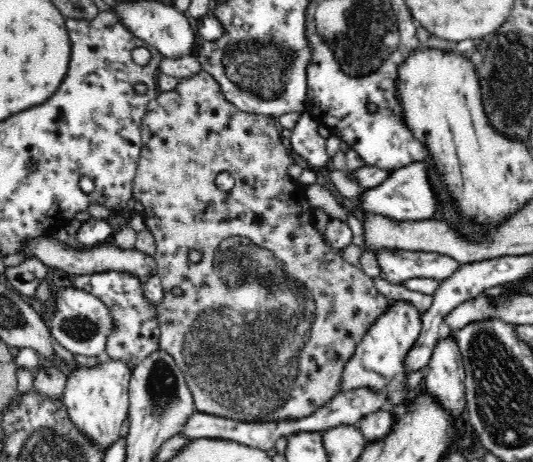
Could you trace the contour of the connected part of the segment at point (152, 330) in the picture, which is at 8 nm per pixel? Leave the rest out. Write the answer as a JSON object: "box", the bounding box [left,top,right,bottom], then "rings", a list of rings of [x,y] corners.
{"box":[70,271,160,370],"rings":[[[122,271],[74,275],[70,285],[95,295],[111,309],[115,321],[115,332],[109,335],[105,355],[112,359],[121,359],[133,370],[146,355],[160,348],[160,328],[156,322],[157,308],[150,306],[142,296],[142,284],[137,281],[136,276]]]}

